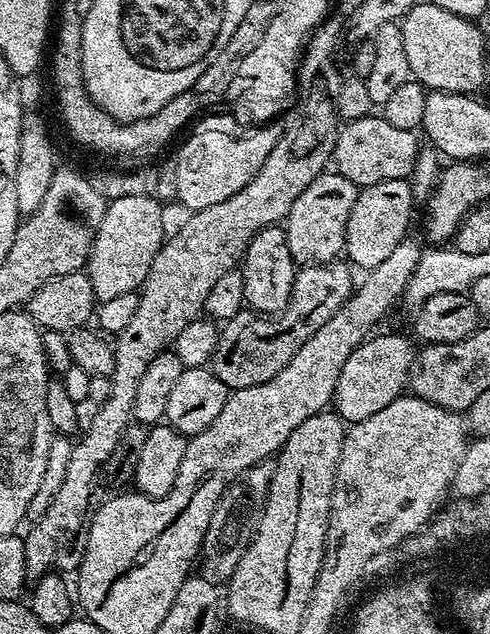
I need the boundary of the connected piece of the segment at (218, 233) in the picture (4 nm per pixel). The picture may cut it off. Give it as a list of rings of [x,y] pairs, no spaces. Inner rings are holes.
[[[329,16],[312,31],[302,51],[299,67],[296,71],[296,100],[287,115],[288,122],[283,123],[284,131],[278,136],[278,144],[266,156],[266,164],[258,168],[254,180],[242,188],[242,192],[234,192],[230,200],[222,200],[222,204],[210,204],[210,208],[191,211],[188,219],[165,237],[160,250],[154,256],[154,264],[150,264],[150,272],[146,272],[146,280],[141,284],[138,291],[136,306],[122,332],[115,337],[113,343],[114,368],[110,375],[110,390],[104,403],[93,409],[92,419],[84,430],[84,435],[73,445],[70,452],[70,460],[66,464],[66,476],[62,476],[62,484],[54,492],[46,512],[42,512],[40,518],[31,523],[28,534],[23,535],[24,547],[26,548],[26,572],[29,579],[41,578],[43,574],[53,572],[75,572],[80,569],[80,561],[86,550],[88,539],[87,525],[90,521],[90,511],[93,509],[92,489],[96,486],[96,478],[101,477],[106,460],[110,460],[110,452],[122,440],[122,432],[133,421],[132,409],[134,408],[134,396],[137,395],[138,385],[141,384],[142,376],[146,368],[159,354],[165,353],[173,345],[176,337],[192,321],[201,317],[206,296],[210,296],[210,288],[226,276],[226,272],[237,269],[241,265],[241,259],[250,244],[252,237],[266,229],[267,226],[275,226],[287,219],[294,200],[298,198],[310,186],[319,174],[325,173],[326,167],[332,162],[332,149],[336,147],[338,133],[338,111],[336,100],[339,96],[340,87],[345,82],[345,75],[340,75],[340,66],[336,63],[336,53],[340,50],[340,41],[345,41],[346,26],[340,23],[335,16]]]

